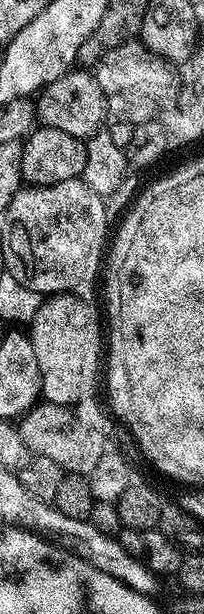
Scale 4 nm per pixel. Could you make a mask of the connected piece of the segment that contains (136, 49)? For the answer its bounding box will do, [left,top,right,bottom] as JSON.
[95,41,179,125]

